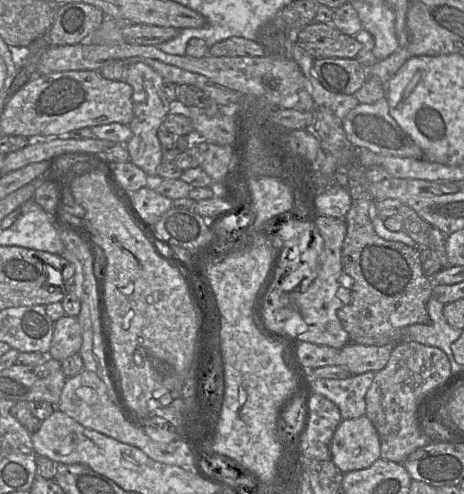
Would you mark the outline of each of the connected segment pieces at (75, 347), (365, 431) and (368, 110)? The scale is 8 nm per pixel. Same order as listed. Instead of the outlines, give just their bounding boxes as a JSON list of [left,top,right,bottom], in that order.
[[49,315,82,361],[330,415,381,474],[342,97,424,159]]

